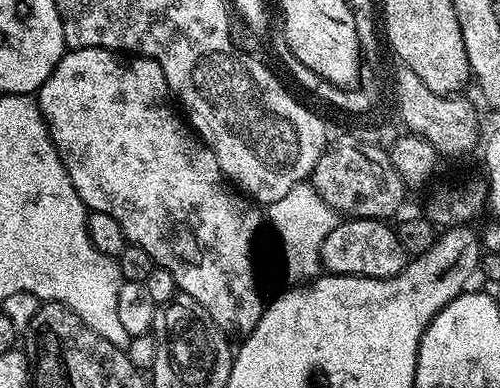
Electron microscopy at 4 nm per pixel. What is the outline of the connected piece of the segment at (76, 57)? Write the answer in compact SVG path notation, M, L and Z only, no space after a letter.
M104 47L70 49L54 66L54 72L50 74L48 81L44 81L44 85L37 88L36 98L39 107L42 108L42 116L46 118L46 126L50 129L50 136L55 149L58 150L58 156L62 158L68 177L72 177L72 185L76 185L76 193L82 198L87 208L90 211L108 213L108 217L116 217L116 221L120 221L120 229L124 229L127 240L133 246L144 249L144 253L152 256L157 266L168 269L168 273L172 273L174 278L175 288L181 294L191 295L196 301L200 301L200 305L204 305L204 309L210 314L214 324L226 332L227 336L250 335L252 329L256 329L264 310L264 298L262 299L261 293L258 292L258 275L254 272L254 238L257 237L262 223L264 227L263 212L261 215L258 212L261 210L249 198L243 197L237 190L232 189L216 161L216 153L212 153L212 149L207 147L187 126L183 116L177 110L174 112L170 108L172 92L158 62L145 57L119 57L115 52Z

